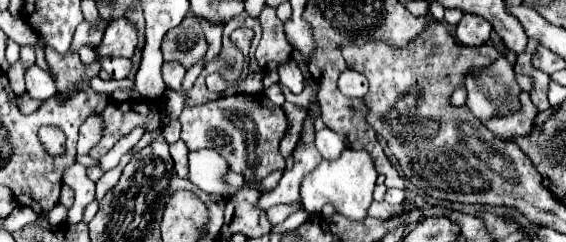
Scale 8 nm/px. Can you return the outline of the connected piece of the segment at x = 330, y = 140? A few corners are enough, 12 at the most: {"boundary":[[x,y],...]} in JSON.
{"boundary":[[322,126],[316,148],[322,158],[334,160],[346,148],[346,138]]}

